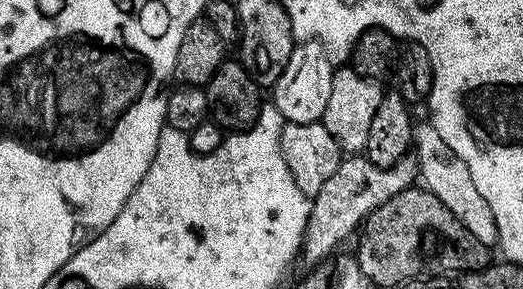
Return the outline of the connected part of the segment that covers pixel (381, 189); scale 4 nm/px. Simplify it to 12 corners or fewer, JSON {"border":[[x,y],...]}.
{"border":[[354,153],[312,196],[301,262],[318,265],[384,201],[415,186],[407,153]]}

